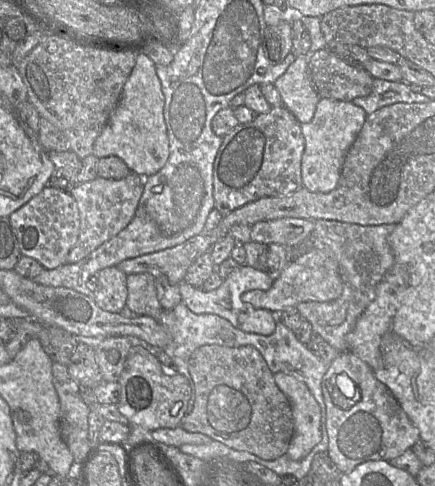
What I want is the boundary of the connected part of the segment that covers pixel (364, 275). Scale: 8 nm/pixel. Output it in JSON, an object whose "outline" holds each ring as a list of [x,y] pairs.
{"outline":[[[314,220],[312,233],[300,244],[306,250],[318,248],[326,251],[338,263],[343,282],[342,294],[327,302],[306,301],[296,308],[302,319],[311,323],[313,332],[340,352],[348,350],[347,335],[375,295],[375,288],[385,273],[392,268],[394,256],[388,238],[396,224],[360,225],[337,220]]]}

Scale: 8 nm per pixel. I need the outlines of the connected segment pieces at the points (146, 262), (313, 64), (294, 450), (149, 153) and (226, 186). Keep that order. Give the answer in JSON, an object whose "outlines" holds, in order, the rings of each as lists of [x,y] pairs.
{"outlines":[[[[205,231],[174,247],[126,259],[117,267],[126,275],[164,275],[171,283],[180,284],[184,281],[188,268],[199,256],[209,252],[216,242],[215,238]]],[[[327,48],[312,54],[308,68],[321,98],[349,102],[372,91],[374,78],[364,68],[349,65]]],[[[284,372],[275,373],[274,380],[292,406],[294,434],[286,455],[301,460],[322,439],[320,406],[303,381]]],[[[138,53],[120,100],[94,142],[92,154],[97,158],[117,156],[126,163],[131,172],[143,177],[157,173],[169,158],[164,105],[165,96],[156,73],[156,64],[145,53]]],[[[274,106],[268,113],[258,114],[251,122],[239,123],[223,136],[213,166],[214,208],[225,216],[247,203],[263,197],[289,194],[303,186],[301,157],[305,148],[305,139],[300,124],[285,106]]]]}

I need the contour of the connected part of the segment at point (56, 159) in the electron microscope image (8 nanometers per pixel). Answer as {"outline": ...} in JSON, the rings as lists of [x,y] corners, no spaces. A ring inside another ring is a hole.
{"outline":[[[71,150],[65,152],[48,151],[48,157],[54,165],[48,185],[71,193],[79,183],[77,176],[82,168],[82,160]]]}

